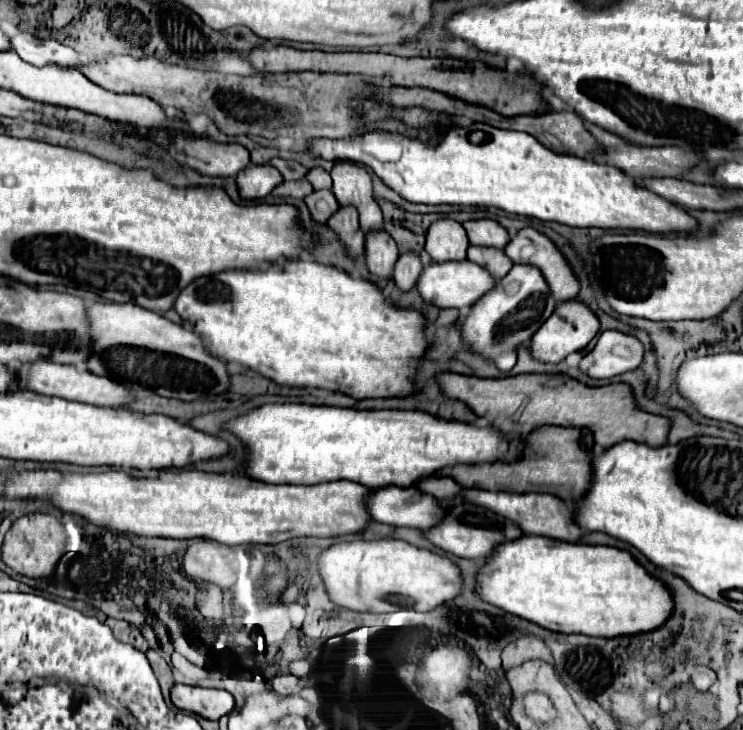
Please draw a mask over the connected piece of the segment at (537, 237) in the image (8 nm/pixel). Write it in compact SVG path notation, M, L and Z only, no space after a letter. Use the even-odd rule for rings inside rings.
M531 227L521 229L521 231L507 243L507 247L505 247L503 251L505 251L505 255L507 255L515 265L535 265L535 267L543 273L543 277L545 277L545 281L547 281L551 293L553 293L555 303L565 303L565 301L571 301L571 299L577 297L577 293L579 293L579 283L577 283L575 275L571 273L567 261L565 261L563 255L557 251L557 247L555 247L545 235L541 235L539 231L535 231L535 229L531 229Z

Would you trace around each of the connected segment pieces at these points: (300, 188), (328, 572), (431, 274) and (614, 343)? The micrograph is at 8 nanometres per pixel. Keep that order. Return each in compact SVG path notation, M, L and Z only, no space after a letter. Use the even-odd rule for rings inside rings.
M305 179L289 181L289 183L283 181L277 189L273 189L273 195L277 195L277 197L295 197L295 199L305 199L311 193L313 193L313 187Z
M395 539L335 543L321 551L317 567L329 599L351 611L431 611L461 591L459 569L447 557Z
M471 261L431 263L427 269L421 271L421 275L417 279L417 291L423 297L423 301L437 305L439 309L469 307L469 305L473 305L473 301L477 301L477 297L481 297L481 293L489 291L493 285L495 285L493 277L489 277L485 273L485 269L481 269L479 265L473 265Z
M603 331L593 351L589 351L579 369L591 379L609 379L637 369L643 359L643 345L621 331Z

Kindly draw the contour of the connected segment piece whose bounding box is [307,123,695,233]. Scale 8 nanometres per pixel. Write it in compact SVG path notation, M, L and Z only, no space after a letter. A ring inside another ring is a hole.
M473 123L471 125L471 131L463 131L461 127L451 127L443 133L441 137L441 143L433 145L433 143L423 143L421 139L417 137L409 137L409 135L403 135L403 133L393 133L401 143L403 143L403 155L399 161L395 163L383 163L379 161L377 157L371 157L367 153L361 151L359 143L355 137L347 137L347 139L313 139L309 141L309 147L307 153L313 155L313 157L321 157L321 159L327 159L327 161L355 161L355 163L363 163L367 167L371 167L375 171L375 175L389 187L393 189L399 197L403 197L405 201L411 201L411 203L425 203L425 205L441 205L441 203L447 203L447 205L469 205L469 207L499 207L507 213L513 213L513 215L525 215L525 217L537 217L541 221L557 221L557 223L563 223L563 225L571 225L571 227L601 227L601 229L641 229L641 231L647 231L647 233L667 233L667 231L693 231L695 229L695 219L691 215L687 215L683 209L679 209L677 205L657 197L655 193L649 193L647 189L639 189L633 185L633 179L625 177L619 169L613 169L613 165L597 165L595 161L589 161L589 159L581 159L581 157L573 157L573 155L559 155L547 147L543 147L539 141L535 143L535 137L531 137L529 133L519 133L519 131L503 131L503 129L497 129L497 127L491 127L491 125L485 125L485 123Z

